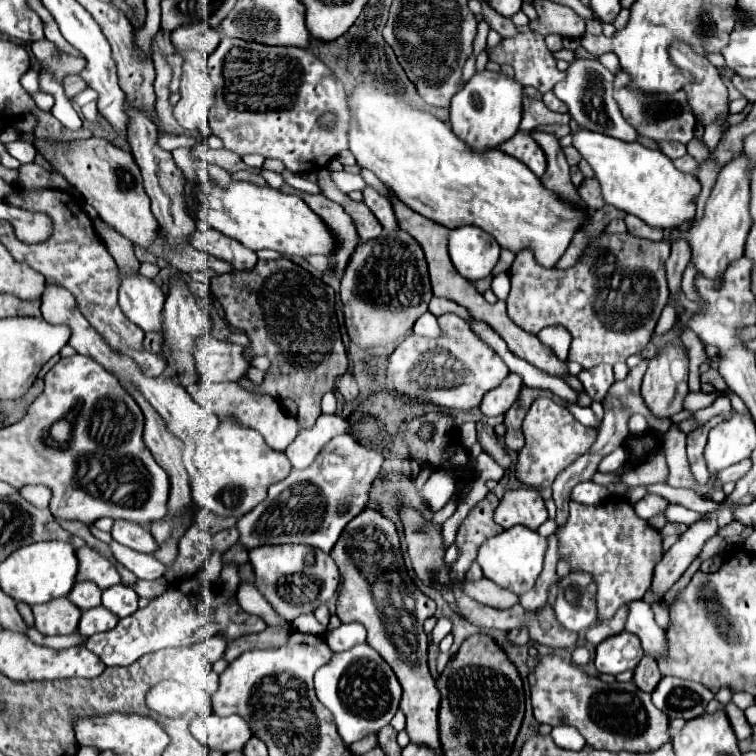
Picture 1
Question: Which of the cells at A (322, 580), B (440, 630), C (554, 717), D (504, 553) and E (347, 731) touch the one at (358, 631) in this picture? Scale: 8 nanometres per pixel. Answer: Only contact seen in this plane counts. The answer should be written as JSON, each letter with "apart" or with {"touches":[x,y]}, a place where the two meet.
{"A":"apart","B":"apart","C":"apart","D":"apart","E":{"touches":[350,648]}}

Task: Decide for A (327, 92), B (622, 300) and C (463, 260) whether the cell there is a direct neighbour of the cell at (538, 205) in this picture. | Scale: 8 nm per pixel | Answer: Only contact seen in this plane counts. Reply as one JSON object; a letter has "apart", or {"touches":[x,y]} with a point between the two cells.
{"A":{"touches":[349,120]},"B":{"touches":[535,258]},"C":{"touches":[480,229]}}

